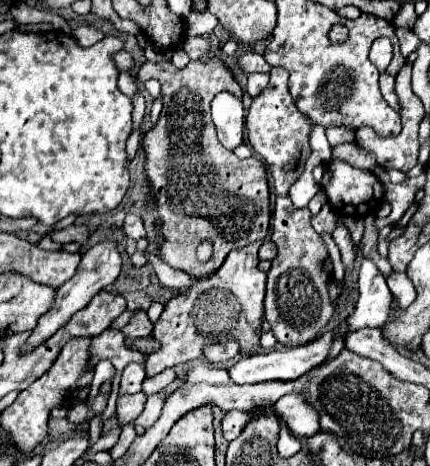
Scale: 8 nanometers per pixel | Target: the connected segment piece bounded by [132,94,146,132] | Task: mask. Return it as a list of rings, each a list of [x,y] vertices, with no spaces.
[[[140,94],[138,98],[132,98],[132,102],[134,102],[134,130],[132,132],[136,132],[138,128],[140,128],[140,124],[142,124],[142,118],[144,118],[144,96]]]

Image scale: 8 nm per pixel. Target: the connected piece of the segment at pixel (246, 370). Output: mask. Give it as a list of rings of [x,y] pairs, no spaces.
[[[332,330],[318,336],[314,342],[308,342],[298,348],[286,348],[284,352],[268,350],[268,352],[256,352],[250,356],[242,356],[228,368],[228,374],[238,384],[254,384],[254,382],[264,382],[264,380],[298,380],[308,370],[316,368],[318,364],[326,360],[326,350],[330,350],[330,334]]]

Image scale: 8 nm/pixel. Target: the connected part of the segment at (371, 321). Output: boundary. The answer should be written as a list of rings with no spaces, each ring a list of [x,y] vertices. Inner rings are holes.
[[[368,258],[362,260],[358,284],[360,284],[360,298],[356,310],[348,318],[350,330],[354,328],[358,330],[366,326],[384,326],[388,318],[388,306],[392,302],[392,294],[386,286],[384,276]]]

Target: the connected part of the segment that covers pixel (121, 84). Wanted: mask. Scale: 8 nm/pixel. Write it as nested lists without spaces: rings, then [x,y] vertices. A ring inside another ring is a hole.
[[[120,72],[120,78],[118,78],[118,88],[120,88],[120,92],[124,92],[126,96],[136,96],[138,92],[140,92],[140,88],[138,88],[138,82],[128,74],[128,72]]]

